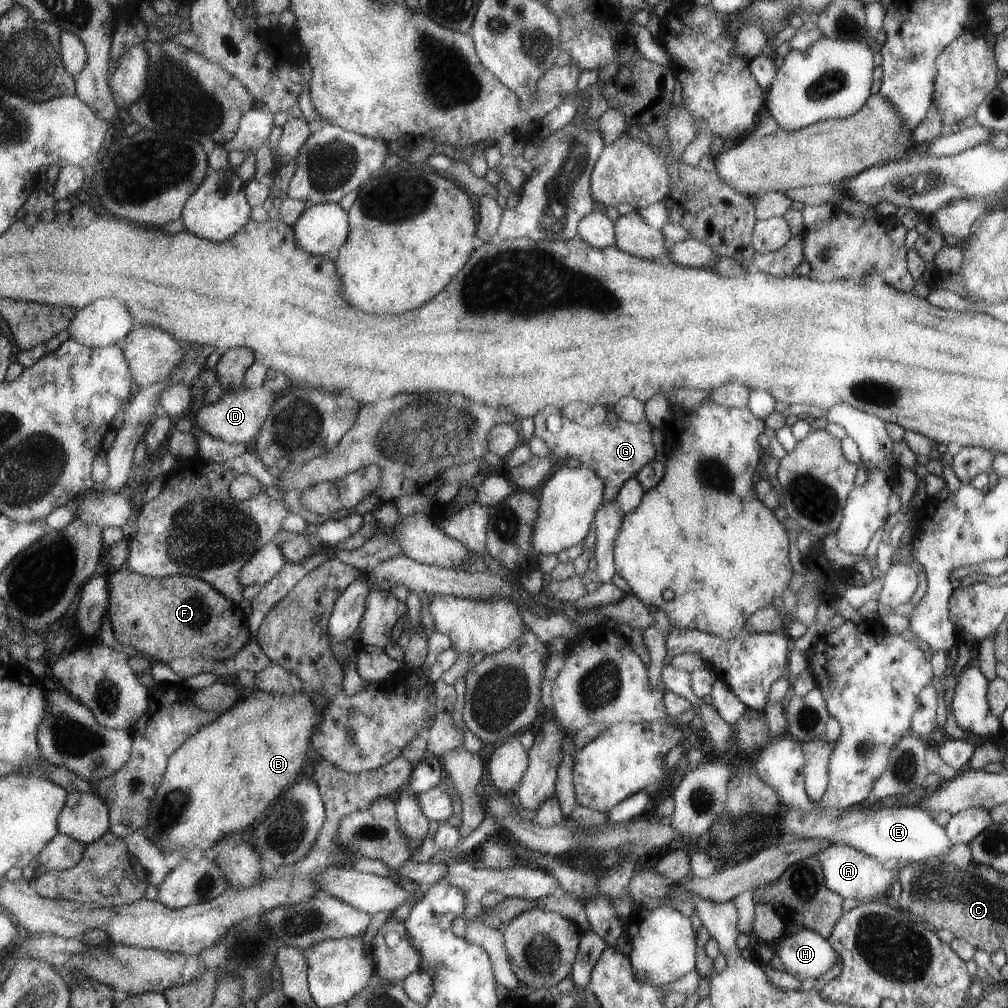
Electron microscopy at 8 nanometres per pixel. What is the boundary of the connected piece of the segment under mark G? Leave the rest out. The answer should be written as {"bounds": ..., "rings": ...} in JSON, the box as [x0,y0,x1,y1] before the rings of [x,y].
{"bounds":[534,407,661,503],"rings":[[[545,407],[545,412],[537,411],[534,421],[534,434],[545,441],[553,455],[566,460],[576,458],[581,465],[596,470],[605,480],[605,503],[615,501],[623,485],[635,477],[646,464],[661,458],[651,440],[654,426],[647,419],[638,423],[618,419],[610,424],[607,422],[601,426],[586,428],[569,420],[562,414],[562,410],[557,408],[547,410]]]}

